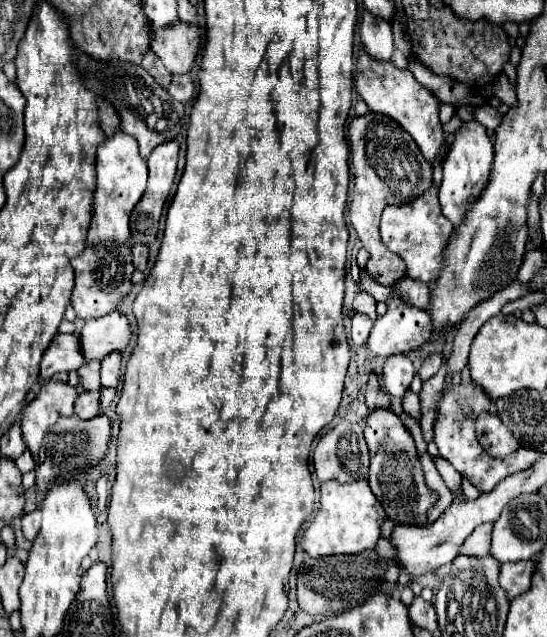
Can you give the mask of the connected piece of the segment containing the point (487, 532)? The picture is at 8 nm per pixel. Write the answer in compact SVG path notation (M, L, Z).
M483 523L475 527L475 531L461 545L461 553L475 555L475 557L487 557L491 549L491 529L493 529L493 523Z

